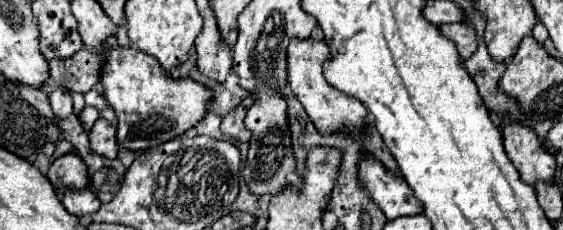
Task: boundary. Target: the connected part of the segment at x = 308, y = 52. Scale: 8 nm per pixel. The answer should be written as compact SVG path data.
M314 37L310 39L292 39L290 47L288 47L288 85L292 89L292 93L296 95L296 99L304 105L306 113L310 115L312 123L318 127L318 131L330 135L336 133L338 129L356 129L364 123L366 117L366 107L362 103L358 103L358 99L338 91L336 87L332 87L324 75L322 75L322 63L328 59L330 51L326 47L324 41L316 41Z

